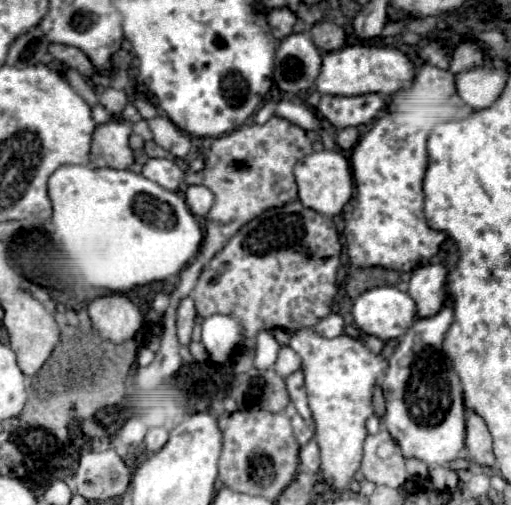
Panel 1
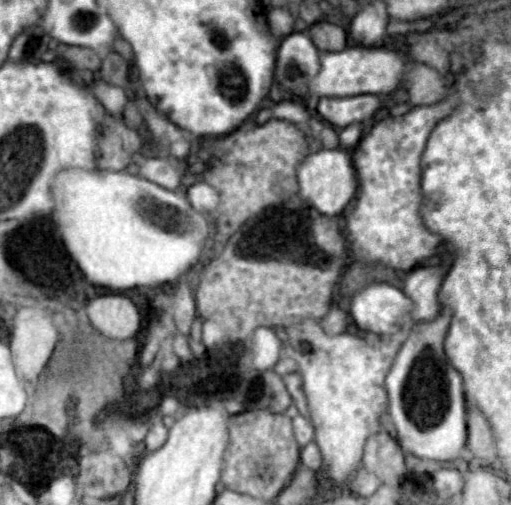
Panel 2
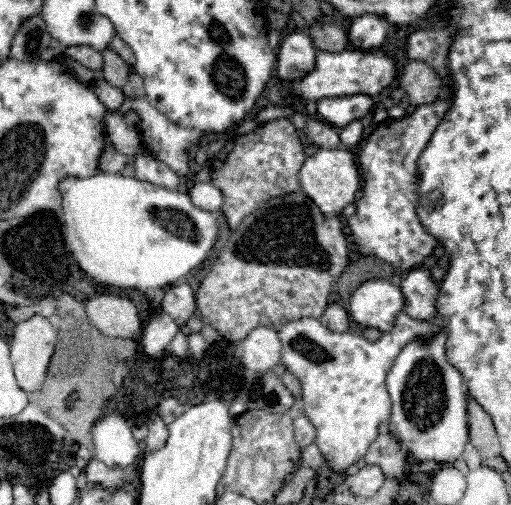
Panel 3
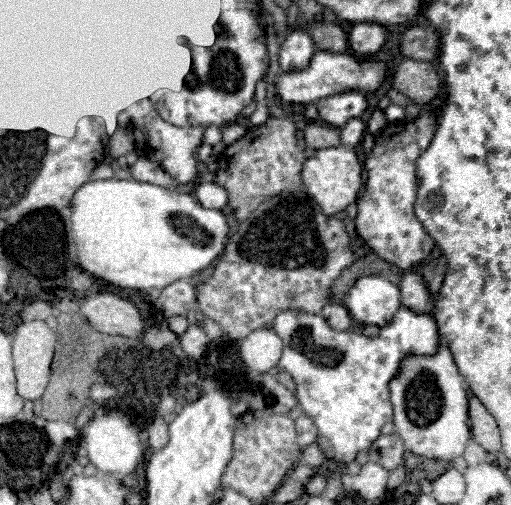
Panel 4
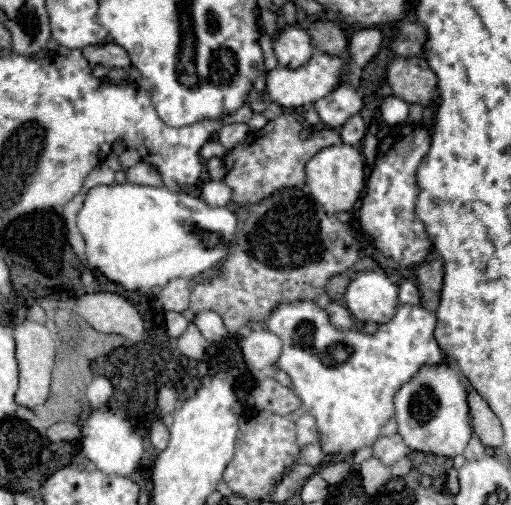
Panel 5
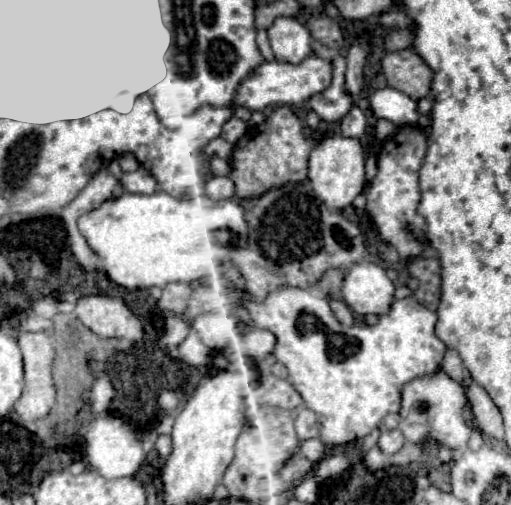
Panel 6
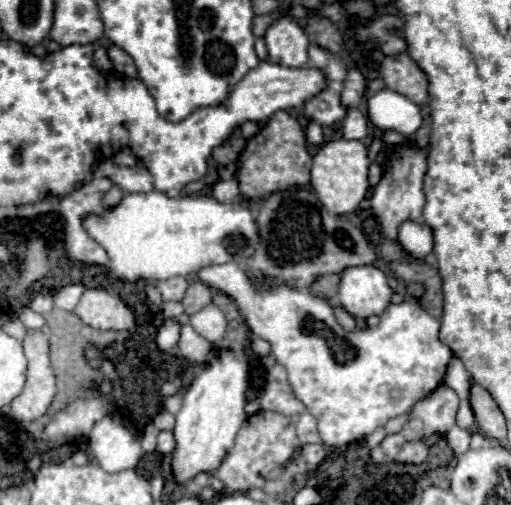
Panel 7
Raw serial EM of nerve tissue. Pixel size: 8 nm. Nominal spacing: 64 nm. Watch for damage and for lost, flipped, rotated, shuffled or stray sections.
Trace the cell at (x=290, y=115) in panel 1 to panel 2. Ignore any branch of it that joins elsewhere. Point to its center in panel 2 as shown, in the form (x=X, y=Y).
(x=289, y=112)

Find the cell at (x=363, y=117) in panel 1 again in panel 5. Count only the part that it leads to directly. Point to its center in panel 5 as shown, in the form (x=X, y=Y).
(x=335, y=110)

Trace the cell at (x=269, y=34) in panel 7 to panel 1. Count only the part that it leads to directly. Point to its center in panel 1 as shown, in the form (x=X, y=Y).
(x=298, y=62)

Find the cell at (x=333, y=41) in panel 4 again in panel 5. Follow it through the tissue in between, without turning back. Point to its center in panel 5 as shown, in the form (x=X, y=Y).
(x=328, y=37)

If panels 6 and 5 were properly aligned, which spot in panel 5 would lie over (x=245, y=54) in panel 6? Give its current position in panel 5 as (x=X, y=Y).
(x=246, y=59)

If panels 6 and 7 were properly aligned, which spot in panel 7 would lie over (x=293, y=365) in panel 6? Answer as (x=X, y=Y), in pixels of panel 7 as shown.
(x=294, y=370)

